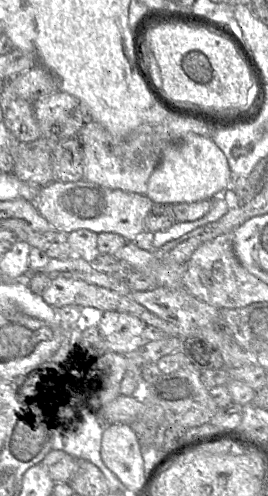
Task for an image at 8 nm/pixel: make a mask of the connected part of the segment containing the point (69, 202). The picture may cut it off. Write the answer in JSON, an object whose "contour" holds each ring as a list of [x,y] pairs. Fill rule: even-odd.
{"contour":[[[53,180],[40,187],[35,206],[54,230],[64,234],[88,229],[96,234],[116,233],[128,242],[133,242],[144,232],[144,221],[151,213],[153,202],[143,194],[109,189],[86,180],[76,182]]]}

